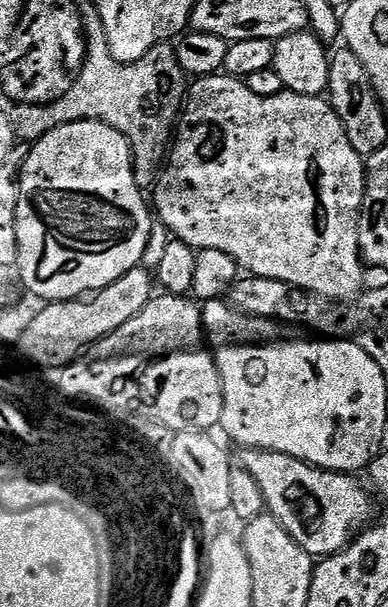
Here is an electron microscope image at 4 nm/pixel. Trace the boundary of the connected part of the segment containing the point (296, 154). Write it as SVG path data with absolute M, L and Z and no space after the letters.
M227 75L197 77L187 86L184 107L174 130L174 140L166 164L154 186L154 194L156 193L154 213L159 224L165 225L175 240L185 241L191 249L197 251L201 249L226 251L226 255L230 255L230 259L234 259L245 274L278 279L282 283L290 283L294 289L305 289L328 297L331 301L346 301L357 296L365 288L366 266L360 256L360 210L364 207L364 162L365 158L361 157L358 151L354 151L354 147L350 147L346 127L342 127L338 115L324 97L298 95L287 91L263 97L254 95L254 91L250 91L250 87L246 87L243 80L238 77Z

